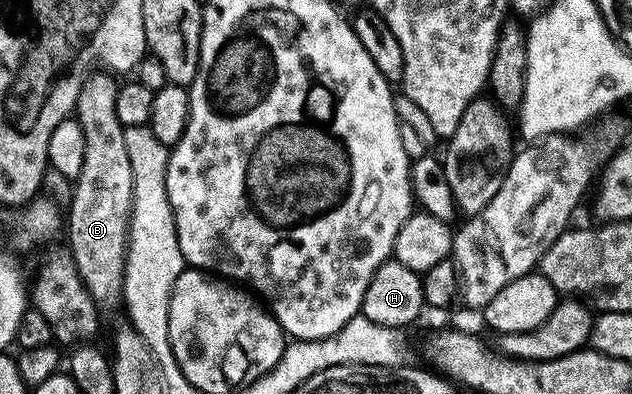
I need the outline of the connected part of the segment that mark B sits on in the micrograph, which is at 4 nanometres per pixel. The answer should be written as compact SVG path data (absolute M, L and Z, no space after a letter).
M95 72L85 80L81 96L77 96L74 117L79 119L81 132L85 132L85 161L81 163L81 176L74 179L71 207L65 210L65 234L69 253L91 299L100 311L120 309L123 301L123 277L127 263L127 233L131 230L133 204L133 164L129 164L129 148L125 140L125 127L117 120L117 92L120 83L110 73Z

